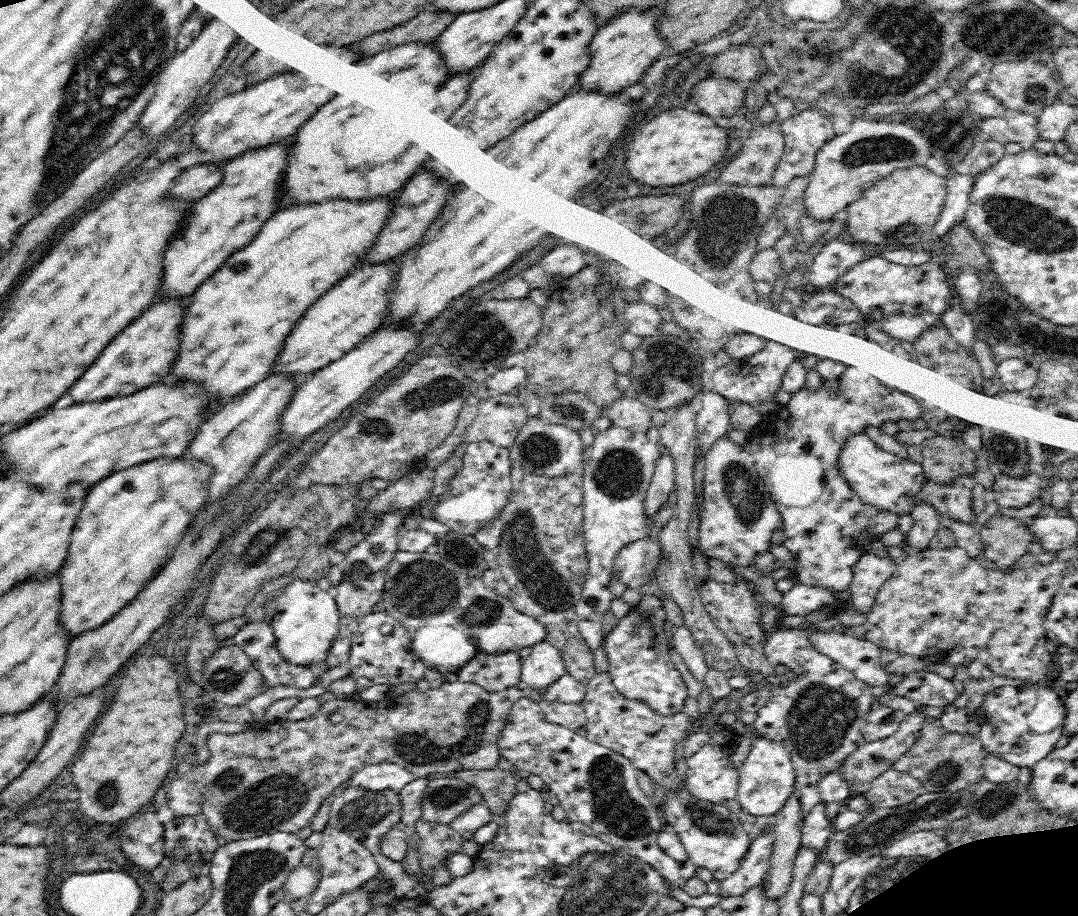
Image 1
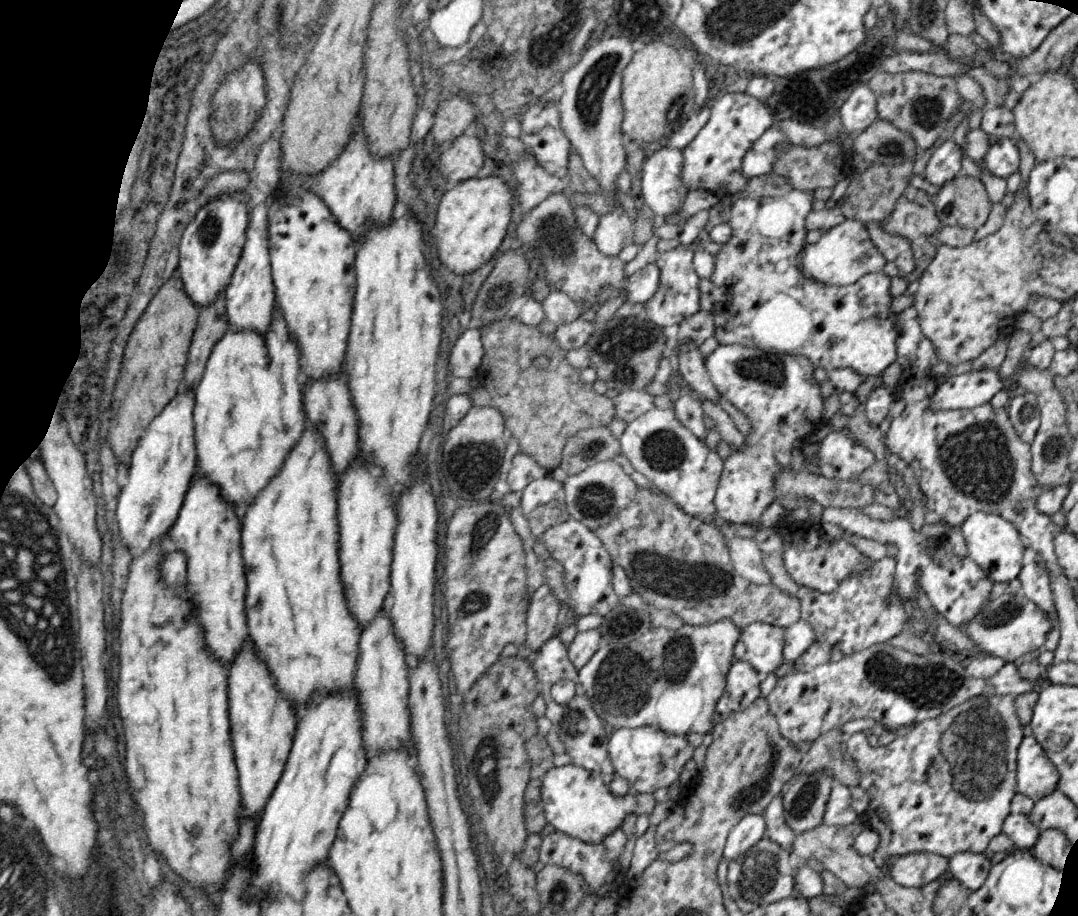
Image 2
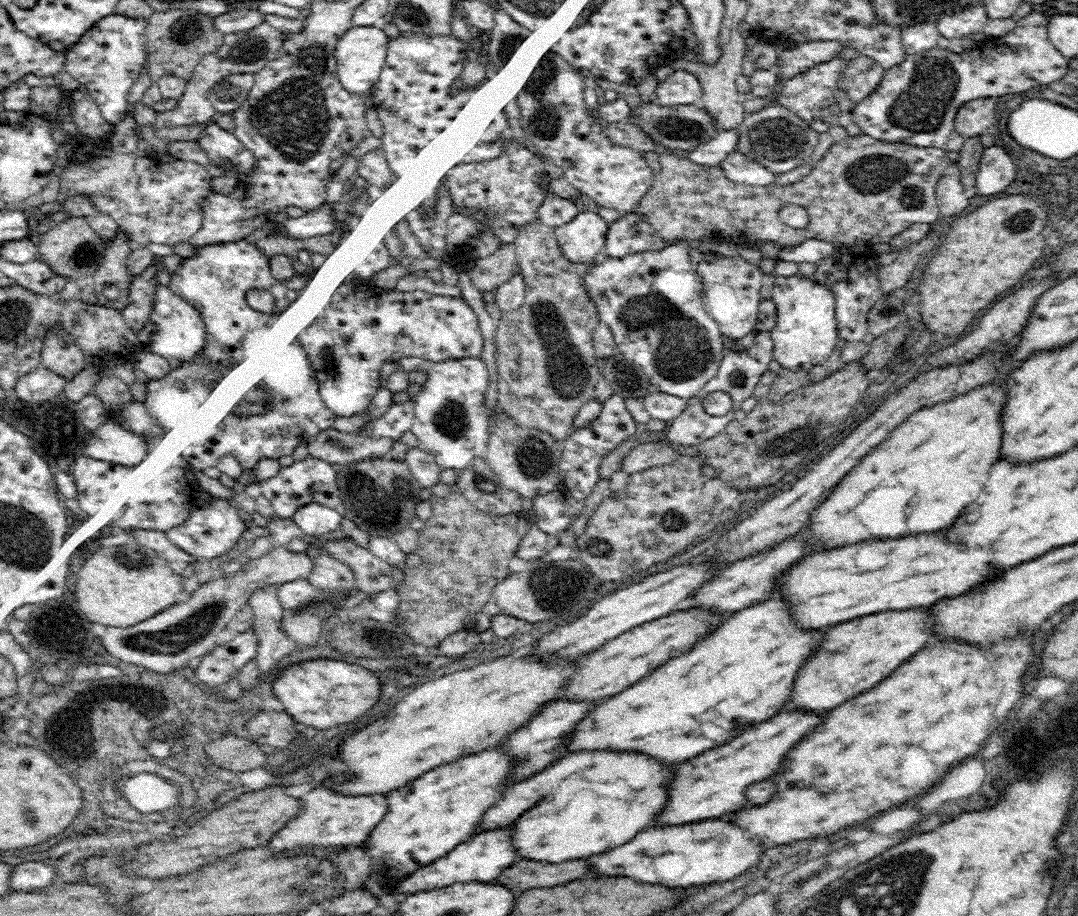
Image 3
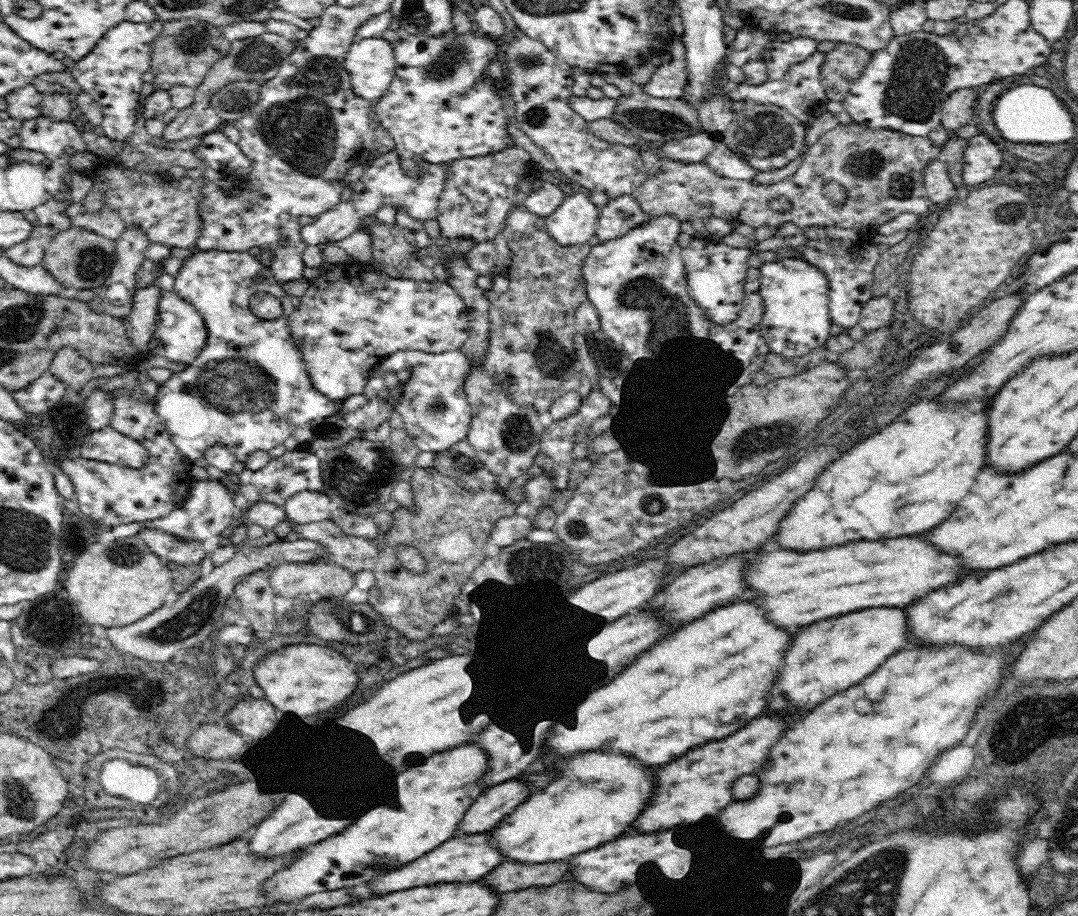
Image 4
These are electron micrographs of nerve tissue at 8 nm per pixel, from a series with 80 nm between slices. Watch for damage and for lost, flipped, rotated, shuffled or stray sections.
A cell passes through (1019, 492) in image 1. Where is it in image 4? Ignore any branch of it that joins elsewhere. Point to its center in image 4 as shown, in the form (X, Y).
(34, 280)

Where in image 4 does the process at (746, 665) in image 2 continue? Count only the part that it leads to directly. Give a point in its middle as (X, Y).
(621, 215)

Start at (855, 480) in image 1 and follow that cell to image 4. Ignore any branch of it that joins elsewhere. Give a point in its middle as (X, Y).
(181, 335)

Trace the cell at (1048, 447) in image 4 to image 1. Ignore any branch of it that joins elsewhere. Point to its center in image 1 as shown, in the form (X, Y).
(3, 657)

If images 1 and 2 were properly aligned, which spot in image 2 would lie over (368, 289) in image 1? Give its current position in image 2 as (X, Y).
(357, 522)

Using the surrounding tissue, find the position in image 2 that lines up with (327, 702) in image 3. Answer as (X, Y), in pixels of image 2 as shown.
(470, 211)

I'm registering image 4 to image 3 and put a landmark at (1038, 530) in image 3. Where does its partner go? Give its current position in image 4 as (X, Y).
(1036, 528)

